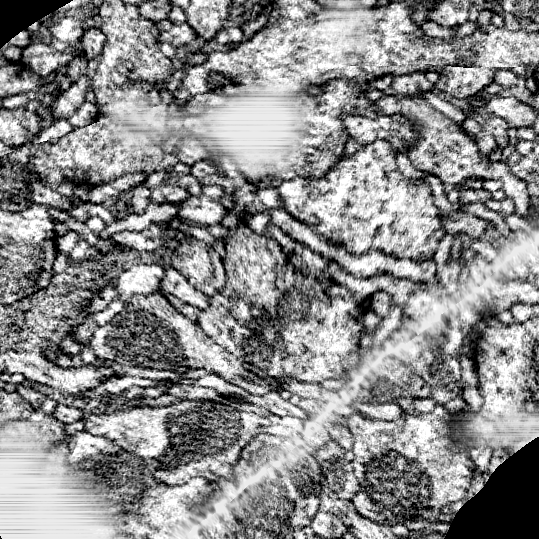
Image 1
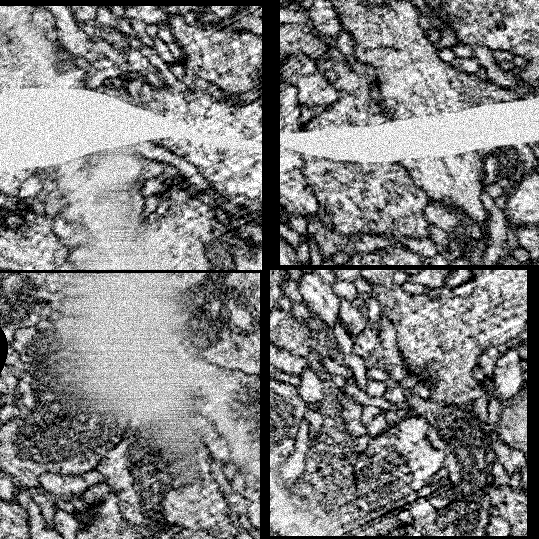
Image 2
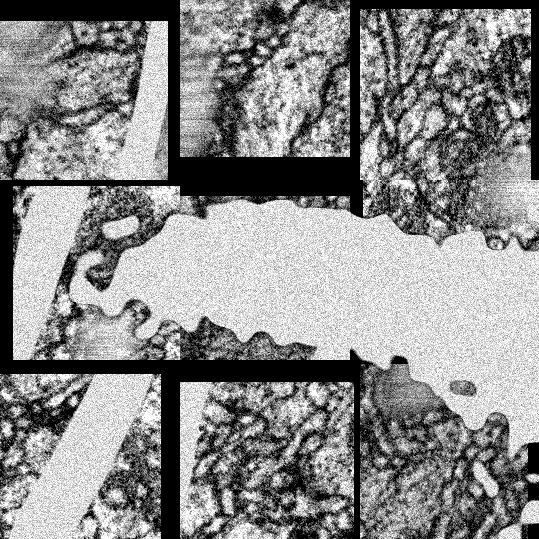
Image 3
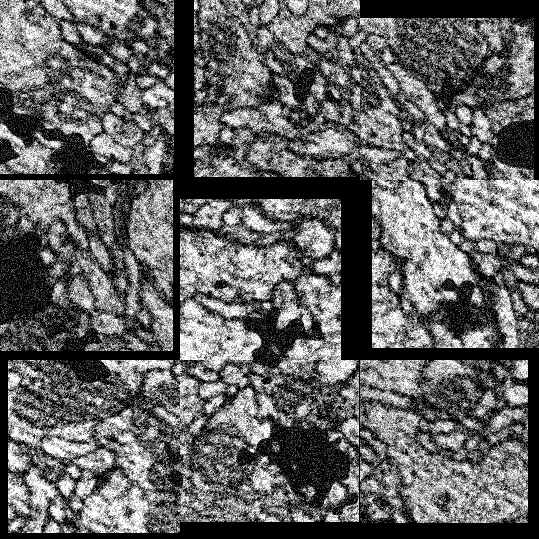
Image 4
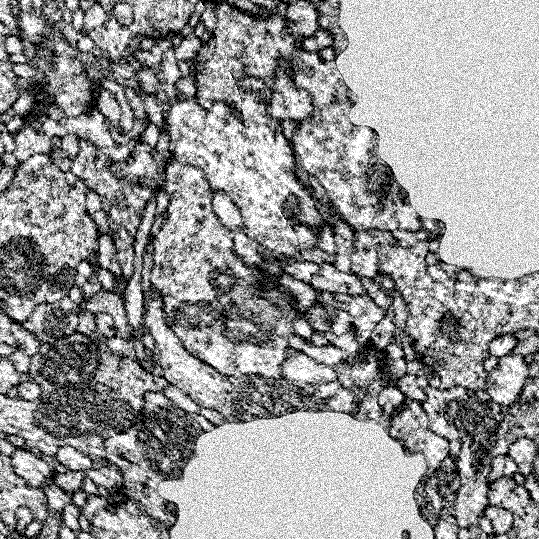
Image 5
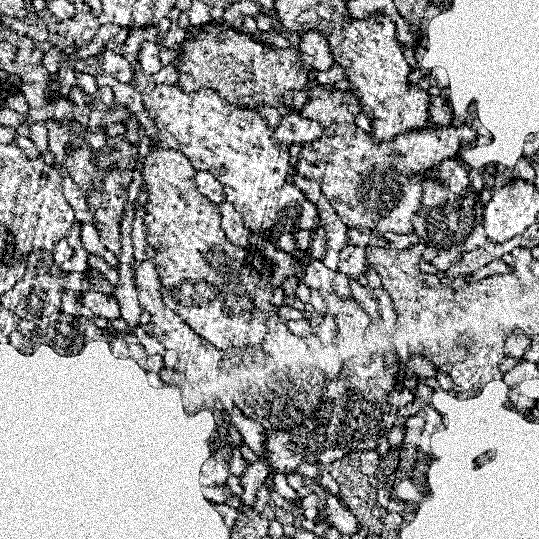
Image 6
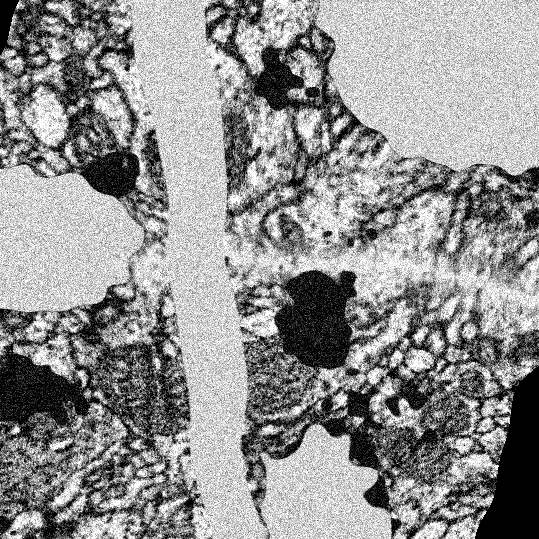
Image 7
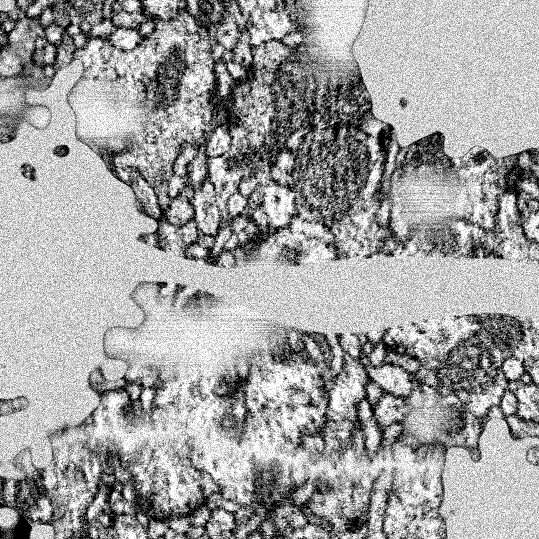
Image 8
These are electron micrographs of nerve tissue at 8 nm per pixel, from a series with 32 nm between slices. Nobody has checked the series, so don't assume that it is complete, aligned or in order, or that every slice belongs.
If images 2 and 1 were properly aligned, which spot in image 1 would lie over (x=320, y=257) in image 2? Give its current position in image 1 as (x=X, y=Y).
(x=243, y=208)

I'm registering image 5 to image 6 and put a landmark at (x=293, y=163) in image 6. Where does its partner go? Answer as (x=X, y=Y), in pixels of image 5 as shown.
(x=289, y=149)

